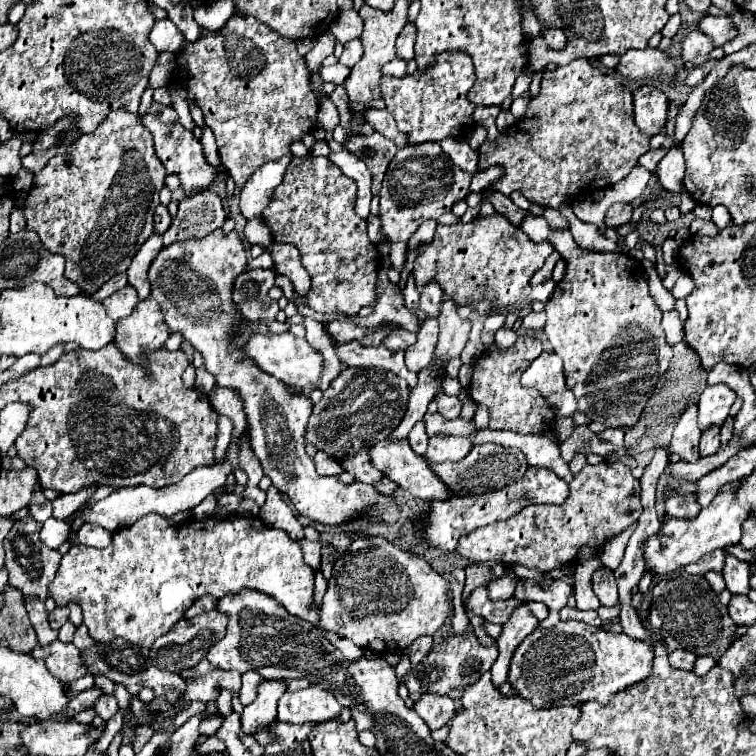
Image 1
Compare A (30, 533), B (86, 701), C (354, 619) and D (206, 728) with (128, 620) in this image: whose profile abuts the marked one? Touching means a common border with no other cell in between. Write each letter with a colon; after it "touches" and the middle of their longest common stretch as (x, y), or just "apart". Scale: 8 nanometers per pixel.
A: touches (54, 576)
B: apart
C: touches (318, 616)
D: apart

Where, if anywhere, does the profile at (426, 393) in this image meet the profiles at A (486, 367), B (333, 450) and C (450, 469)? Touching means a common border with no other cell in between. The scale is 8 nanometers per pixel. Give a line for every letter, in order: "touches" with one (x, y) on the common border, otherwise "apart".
A: apart
B: touches (402, 416)
C: apart

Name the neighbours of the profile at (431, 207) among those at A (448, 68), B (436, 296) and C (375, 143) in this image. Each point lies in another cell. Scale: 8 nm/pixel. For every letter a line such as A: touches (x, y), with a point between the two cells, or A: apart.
A: touches (423, 142)
B: apart
C: touches (386, 170)

